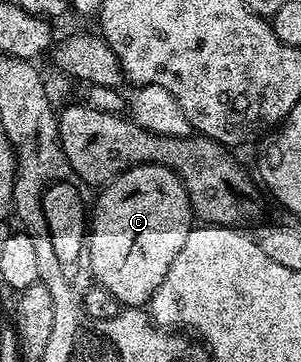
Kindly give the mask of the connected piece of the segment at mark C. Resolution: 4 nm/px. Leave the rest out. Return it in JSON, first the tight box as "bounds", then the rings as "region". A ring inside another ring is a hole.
{"bounds":[85,164,193,306],"region":[[[139,164],[120,172],[98,193],[99,201],[89,216],[89,235],[86,237],[85,260],[91,263],[94,283],[100,284],[109,294],[113,294],[123,306],[143,306],[151,295],[165,282],[173,258],[181,254],[185,238],[189,238],[193,227],[193,213],[189,194],[179,181],[179,176],[171,168],[160,164]]]}

